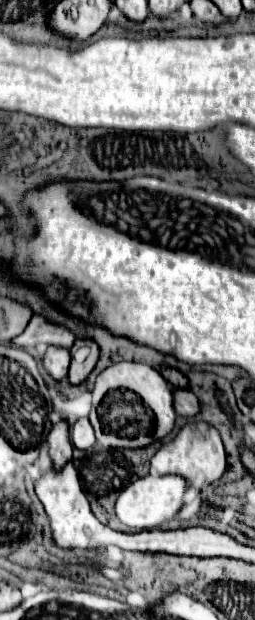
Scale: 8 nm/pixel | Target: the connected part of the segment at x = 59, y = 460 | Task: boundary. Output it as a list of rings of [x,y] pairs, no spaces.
[[[60,420],[58,424],[52,426],[50,434],[48,434],[48,442],[50,442],[50,458],[52,458],[52,464],[58,468],[58,466],[64,466],[70,458],[72,458],[72,442],[68,438],[68,422],[66,420]]]

